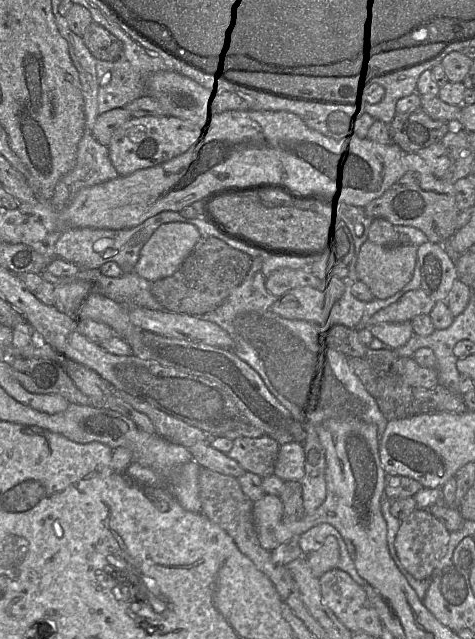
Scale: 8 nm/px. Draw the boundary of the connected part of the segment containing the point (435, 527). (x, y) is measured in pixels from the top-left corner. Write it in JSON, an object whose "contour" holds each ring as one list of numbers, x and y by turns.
{"contour":[[415,509,408,517,400,522,395,537,395,550,404,568,416,579,431,579,438,563,447,552,450,532,441,520,427,509]]}

